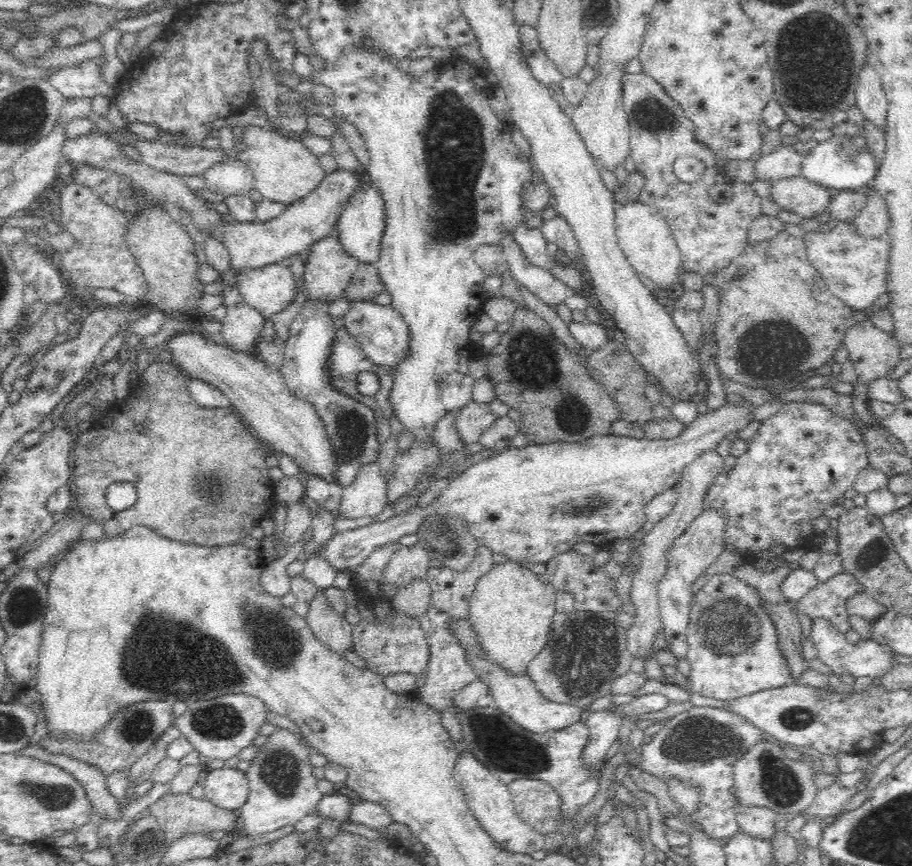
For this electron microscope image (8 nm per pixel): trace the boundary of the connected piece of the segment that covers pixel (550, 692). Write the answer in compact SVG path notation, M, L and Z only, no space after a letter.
M574 610L568 613L563 626L551 630L546 646L530 662L527 674L544 699L570 704L586 712L596 700L611 695L616 678L630 671L633 658L626 649L626 638L626 630L617 621L616 612Z

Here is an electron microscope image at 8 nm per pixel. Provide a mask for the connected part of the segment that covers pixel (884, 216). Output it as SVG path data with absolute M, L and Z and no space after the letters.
M867 190L867 204L855 219L856 234L862 238L886 238L889 217L886 202L875 190Z

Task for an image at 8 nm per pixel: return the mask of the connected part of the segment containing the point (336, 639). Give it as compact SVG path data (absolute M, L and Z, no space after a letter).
M318 592L310 602L306 620L315 637L332 652L344 656L351 650L354 625L332 608L324 592Z

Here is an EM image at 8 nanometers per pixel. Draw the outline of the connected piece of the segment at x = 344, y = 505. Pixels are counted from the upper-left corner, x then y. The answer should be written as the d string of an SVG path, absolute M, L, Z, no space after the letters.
M378 462L360 466L354 482L343 488L342 502L338 510L341 518L376 518L389 504L386 480Z

